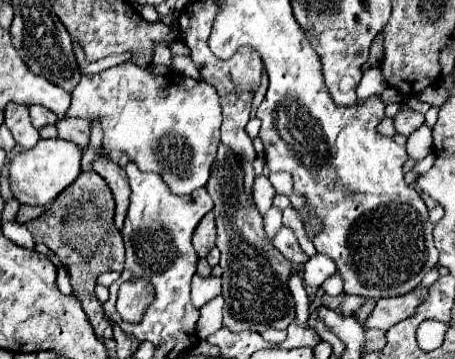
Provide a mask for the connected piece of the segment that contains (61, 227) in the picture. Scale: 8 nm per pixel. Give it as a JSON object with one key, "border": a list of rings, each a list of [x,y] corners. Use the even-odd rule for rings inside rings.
{"border":[[[87,171],[81,173],[77,181],[69,185],[39,219],[33,219],[31,225],[27,225],[27,229],[33,235],[33,241],[47,245],[67,267],[75,297],[79,299],[83,311],[87,313],[95,329],[95,335],[105,339],[113,337],[103,307],[95,297],[95,279],[105,271],[121,271],[125,263],[123,239],[121,231],[117,231],[117,227],[113,225],[113,215],[115,215],[115,201],[111,189],[95,171]]]}

